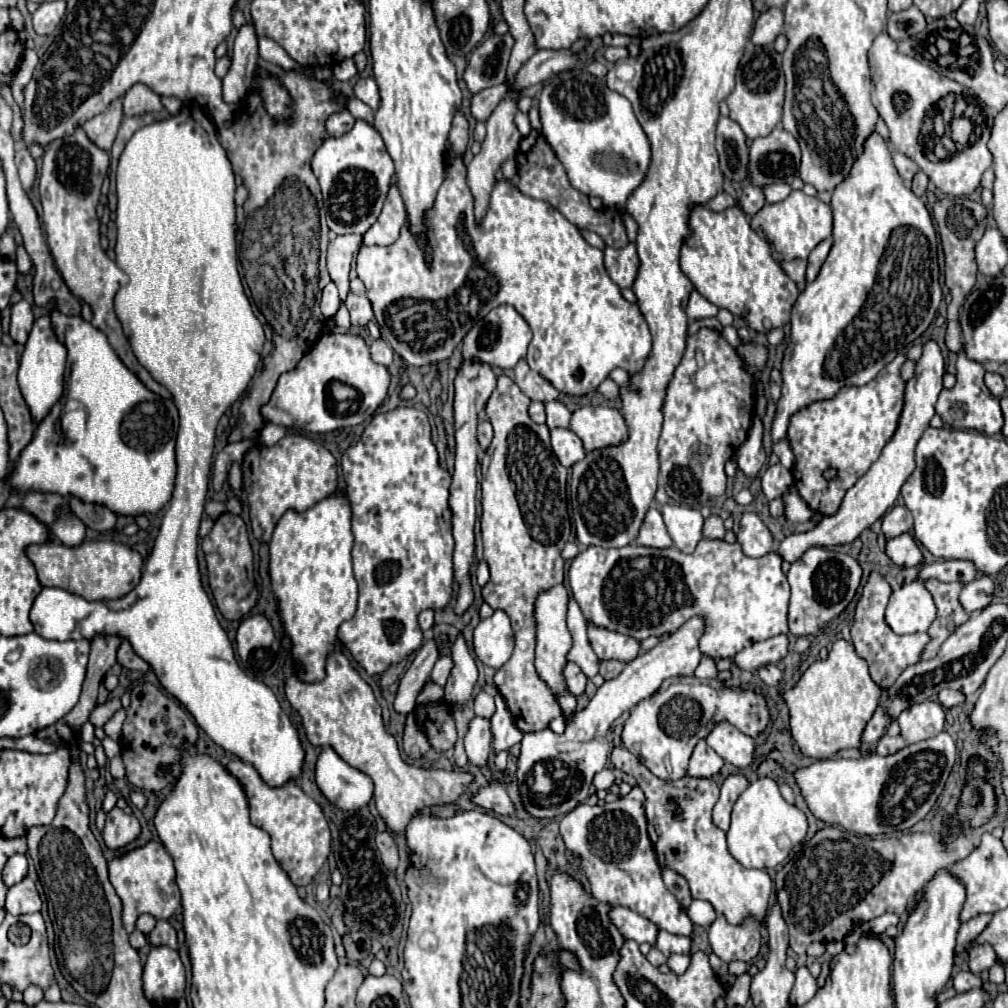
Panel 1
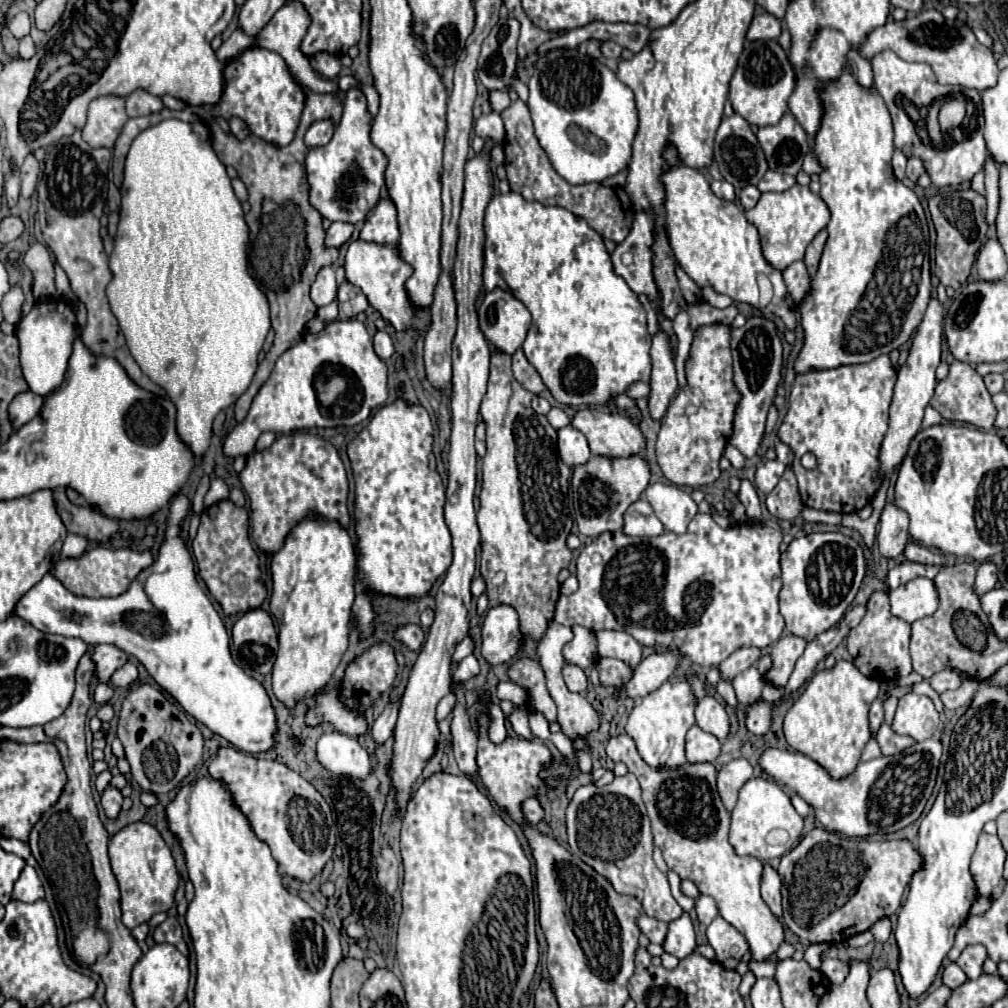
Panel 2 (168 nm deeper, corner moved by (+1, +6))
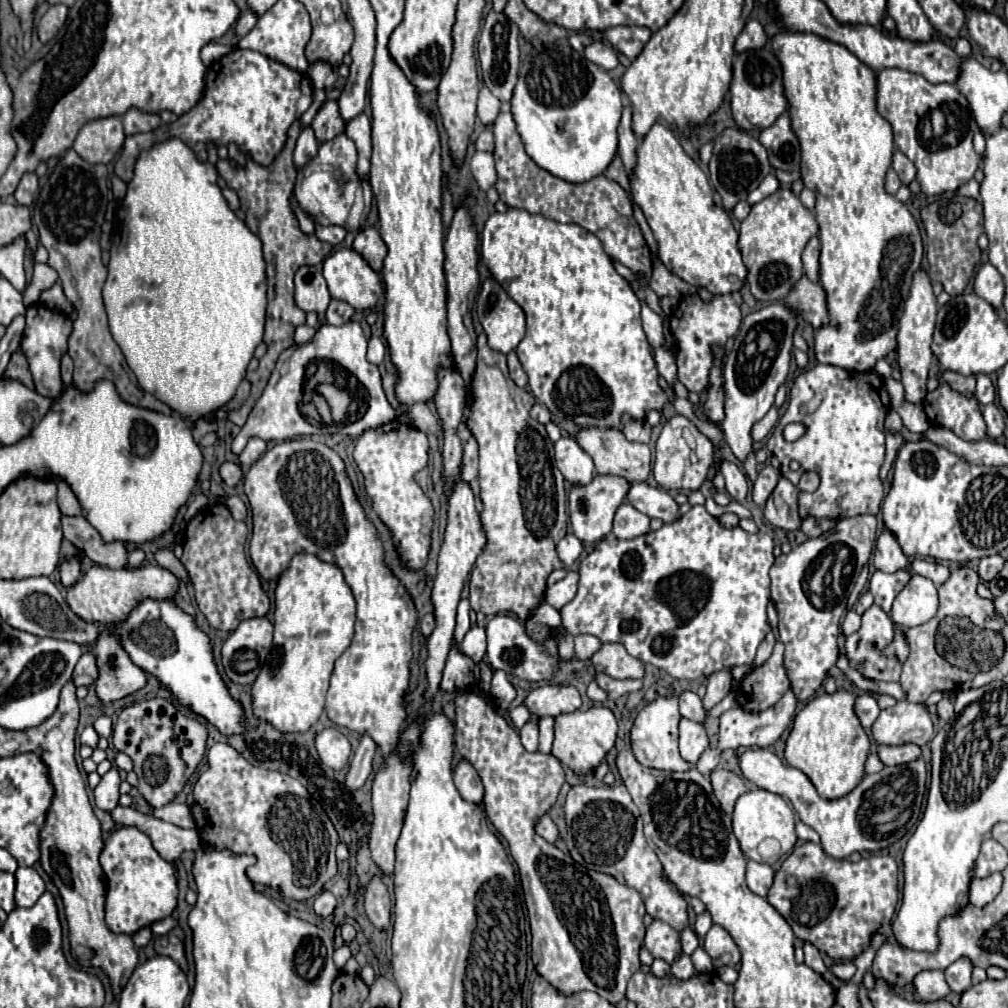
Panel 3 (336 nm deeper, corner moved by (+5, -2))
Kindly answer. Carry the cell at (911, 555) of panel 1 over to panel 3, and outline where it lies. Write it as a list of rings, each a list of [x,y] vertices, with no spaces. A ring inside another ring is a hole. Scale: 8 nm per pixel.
[[[915,559],[911,563],[911,569],[913,569],[913,573],[919,573],[919,575],[931,579],[937,587],[941,587],[949,579],[949,569],[931,559]]]

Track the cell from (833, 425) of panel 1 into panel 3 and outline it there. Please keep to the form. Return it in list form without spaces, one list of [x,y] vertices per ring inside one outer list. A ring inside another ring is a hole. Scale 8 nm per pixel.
[[[817,365],[801,373],[789,393],[789,405],[775,431],[767,441],[767,449],[781,461],[781,475],[793,485],[805,471],[817,471],[821,485],[815,493],[799,495],[799,515],[845,519],[863,513],[877,515],[885,497],[879,469],[885,457],[883,421],[889,411],[889,393],[875,373],[849,373],[833,365]],[[803,423],[805,433],[793,443],[783,439],[783,427]],[[799,461],[801,469],[791,471],[789,463]]]

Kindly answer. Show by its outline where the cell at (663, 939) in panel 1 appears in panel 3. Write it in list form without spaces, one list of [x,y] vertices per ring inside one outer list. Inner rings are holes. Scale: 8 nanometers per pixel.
[[[681,955],[673,965],[671,965],[671,975],[679,981],[685,981],[689,977],[695,975],[695,967],[693,967],[693,961],[689,955]]]

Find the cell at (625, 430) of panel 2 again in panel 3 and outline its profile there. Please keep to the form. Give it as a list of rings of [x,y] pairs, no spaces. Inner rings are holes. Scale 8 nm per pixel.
[[[587,427],[577,435],[577,443],[593,457],[595,471],[599,475],[619,475],[627,481],[645,481],[651,473],[651,451],[643,443],[631,443],[619,429],[597,429]]]

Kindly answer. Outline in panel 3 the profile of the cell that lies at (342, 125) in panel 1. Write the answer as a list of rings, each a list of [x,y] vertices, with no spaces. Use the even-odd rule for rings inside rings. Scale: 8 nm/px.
[[[305,127],[297,139],[297,145],[295,145],[295,151],[293,151],[293,163],[297,169],[305,167],[305,163],[309,159],[313,159],[317,155],[317,149],[319,149],[319,141],[315,139],[313,135],[313,129],[311,127]]]

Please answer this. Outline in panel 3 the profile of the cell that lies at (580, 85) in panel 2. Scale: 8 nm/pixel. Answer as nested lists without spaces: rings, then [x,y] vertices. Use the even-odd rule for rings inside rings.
[[[535,39],[529,51],[511,97],[511,113],[525,153],[541,169],[569,183],[585,183],[601,175],[617,153],[621,91],[605,69],[577,53],[567,39],[557,39],[547,47]]]

